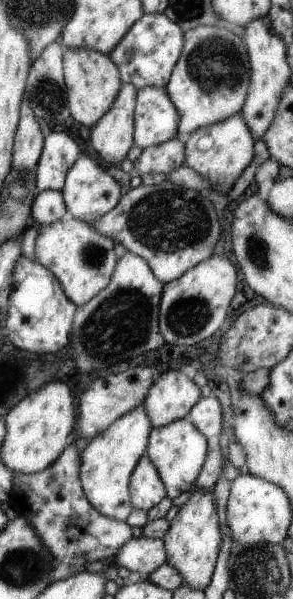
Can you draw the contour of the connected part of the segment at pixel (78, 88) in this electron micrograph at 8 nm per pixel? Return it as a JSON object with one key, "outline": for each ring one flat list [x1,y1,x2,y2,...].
{"outline":[[65,48,62,54,62,71,69,115,80,125,92,127,110,109,120,89,121,81,116,64,109,55,91,49]]}

